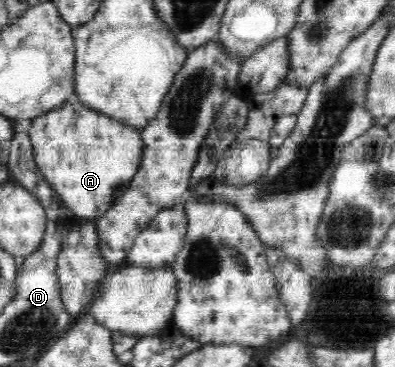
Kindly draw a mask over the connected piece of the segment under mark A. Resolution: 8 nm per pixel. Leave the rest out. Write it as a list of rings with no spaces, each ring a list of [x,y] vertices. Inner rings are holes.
[[[76,98],[32,119],[28,136],[41,174],[60,194],[69,213],[83,221],[99,217],[113,206],[115,194],[131,184],[143,160],[140,130],[89,109]]]

